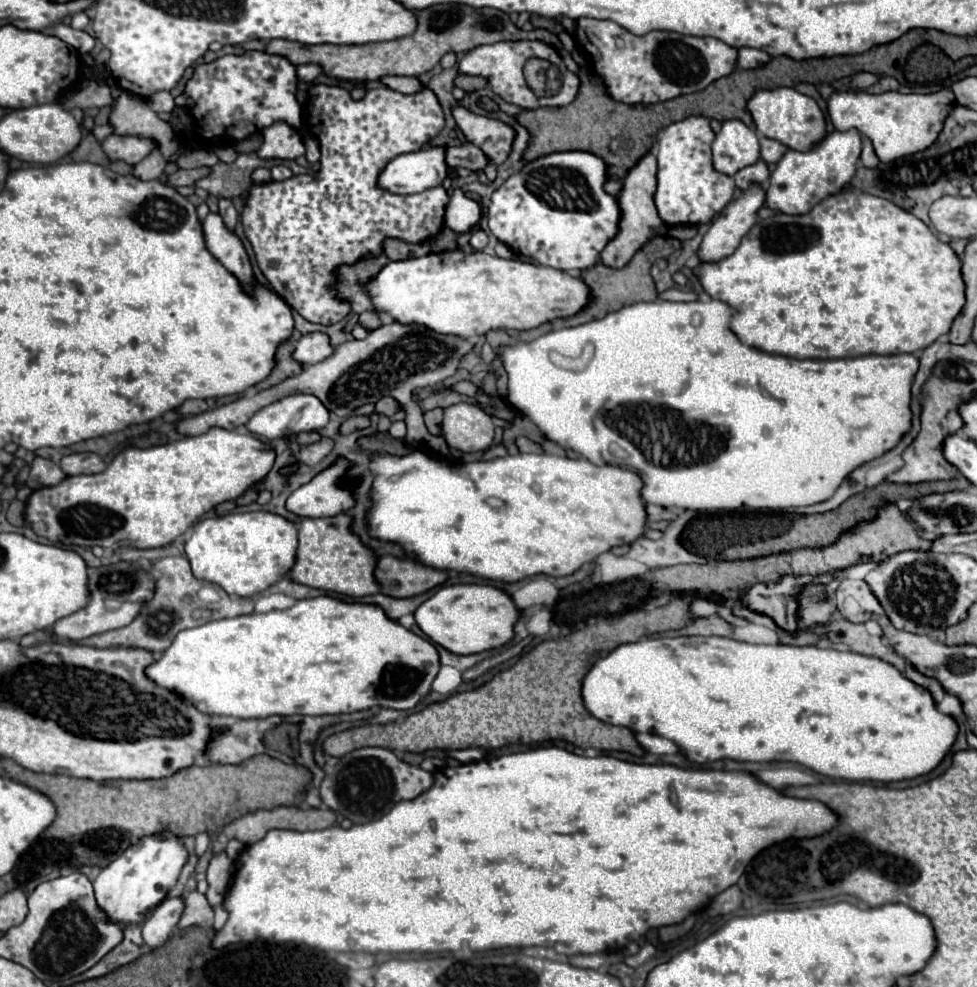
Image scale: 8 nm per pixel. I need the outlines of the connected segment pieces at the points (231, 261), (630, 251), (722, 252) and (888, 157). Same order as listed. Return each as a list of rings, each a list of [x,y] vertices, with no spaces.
[[[215,212],[207,214],[207,218],[203,220],[203,236],[205,236],[205,244],[207,244],[209,252],[229,272],[233,272],[247,290],[251,290],[251,286],[255,284],[255,278],[253,278],[249,256],[243,248],[243,242],[239,240],[239,236],[225,226],[225,222],[219,214],[215,214]]]
[[[649,152],[645,158],[639,160],[639,164],[629,172],[625,178],[625,188],[619,194],[619,204],[621,204],[621,224],[619,224],[619,234],[605,246],[601,254],[601,262],[611,268],[623,268],[631,258],[641,250],[653,236],[663,236],[667,234],[667,224],[659,218],[657,206],[655,206],[655,174],[657,174],[657,158],[653,152]]]
[[[757,184],[743,192],[739,200],[729,202],[703,236],[697,252],[699,262],[719,262],[719,258],[727,258],[727,254],[733,254],[741,238],[753,226],[757,210],[763,206],[763,202],[765,190]]]
[[[849,90],[849,92],[835,92],[827,100],[827,112],[833,126],[841,132],[851,128],[859,130],[863,136],[871,140],[873,150],[881,162],[893,162],[895,158],[905,158],[907,154],[915,154],[915,150],[927,150],[927,146],[935,142],[935,134],[943,130],[943,122],[947,120],[953,106],[955,106],[955,96],[951,90],[939,90],[933,94],[901,94],[901,92],[869,94],[869,92]]]

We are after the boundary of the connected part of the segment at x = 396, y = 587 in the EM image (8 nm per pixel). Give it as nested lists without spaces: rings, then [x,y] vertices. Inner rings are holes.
[[[381,556],[377,560],[375,576],[381,584],[381,592],[393,598],[409,598],[423,594],[435,586],[445,584],[449,578],[445,570],[431,570],[415,558]]]

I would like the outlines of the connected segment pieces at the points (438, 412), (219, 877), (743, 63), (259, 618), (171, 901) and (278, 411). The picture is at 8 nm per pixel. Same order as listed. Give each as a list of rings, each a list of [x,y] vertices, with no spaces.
[[[435,408],[424,412],[424,420],[427,429],[431,434],[440,436],[442,433],[441,424],[443,419],[443,409]]]
[[[219,854],[219,856],[213,856],[207,868],[207,882],[209,882],[207,900],[211,902],[211,906],[217,906],[223,900],[225,886],[229,882],[229,872],[227,872],[229,866],[231,866],[231,860],[225,854]]]
[[[739,48],[739,58],[737,58],[737,68],[759,68],[767,64],[771,56],[763,50],[755,48]]]
[[[325,594],[297,600],[287,610],[213,620],[183,630],[145,672],[155,684],[177,692],[185,702],[211,716],[267,718],[273,715],[337,715],[373,706],[411,710],[431,692],[439,668],[441,662],[435,644],[387,618],[381,606],[343,602]]]
[[[165,898],[151,912],[151,916],[145,920],[145,924],[143,924],[143,940],[151,948],[163,946],[169,940],[175,926],[179,924],[179,920],[183,916],[183,910],[185,910],[183,898]]]
[[[297,394],[265,406],[247,422],[245,428],[251,434],[265,438],[283,438],[319,430],[327,422],[329,412],[313,394]]]

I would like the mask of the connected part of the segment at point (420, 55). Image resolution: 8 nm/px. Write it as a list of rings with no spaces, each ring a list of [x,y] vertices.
[[[443,4],[443,6],[431,6],[427,10],[417,12],[417,30],[411,36],[391,40],[391,42],[375,42],[375,44],[363,44],[363,46],[299,46],[299,42],[287,42],[283,38],[271,40],[265,48],[269,54],[281,54],[287,56],[295,66],[313,62],[323,66],[323,72],[331,78],[343,78],[343,80],[379,80],[387,74],[397,76],[419,76],[423,72],[429,72],[435,64],[439,64],[441,56],[447,52],[469,52],[475,46],[481,44],[495,44],[501,40],[541,40],[545,44],[557,46],[557,50],[563,48],[561,40],[551,34],[549,30],[537,28],[531,32],[525,32],[517,28],[511,18],[495,8],[471,8],[471,6],[459,6],[459,4]]]

